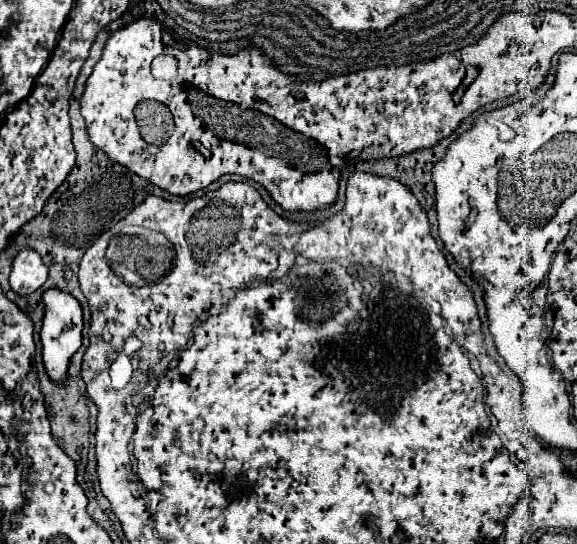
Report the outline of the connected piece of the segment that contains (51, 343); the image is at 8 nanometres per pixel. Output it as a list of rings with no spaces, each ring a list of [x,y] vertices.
[[[58,287],[44,291],[42,303],[44,303],[44,309],[46,309],[44,321],[42,321],[42,331],[40,331],[40,339],[42,339],[42,347],[44,347],[44,351],[42,351],[44,367],[50,375],[50,379],[60,383],[66,375],[66,367],[68,367],[72,355],[82,345],[82,305],[72,293],[62,291]]]

